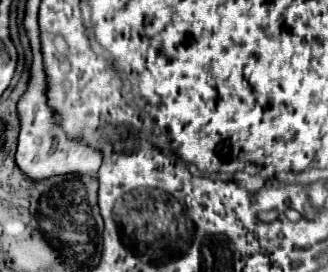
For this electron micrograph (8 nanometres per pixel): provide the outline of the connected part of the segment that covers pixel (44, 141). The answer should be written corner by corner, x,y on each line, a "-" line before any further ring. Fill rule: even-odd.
34,81
34,91
22,93
20,101
16,103
16,113
20,121
16,165
26,177
34,181
44,181
48,177
58,177
58,175
92,175
98,171
102,163
100,151
86,147
84,143
74,143
66,139
64,131
54,125
52,111
46,105
46,99
40,93
40,87
36,81

